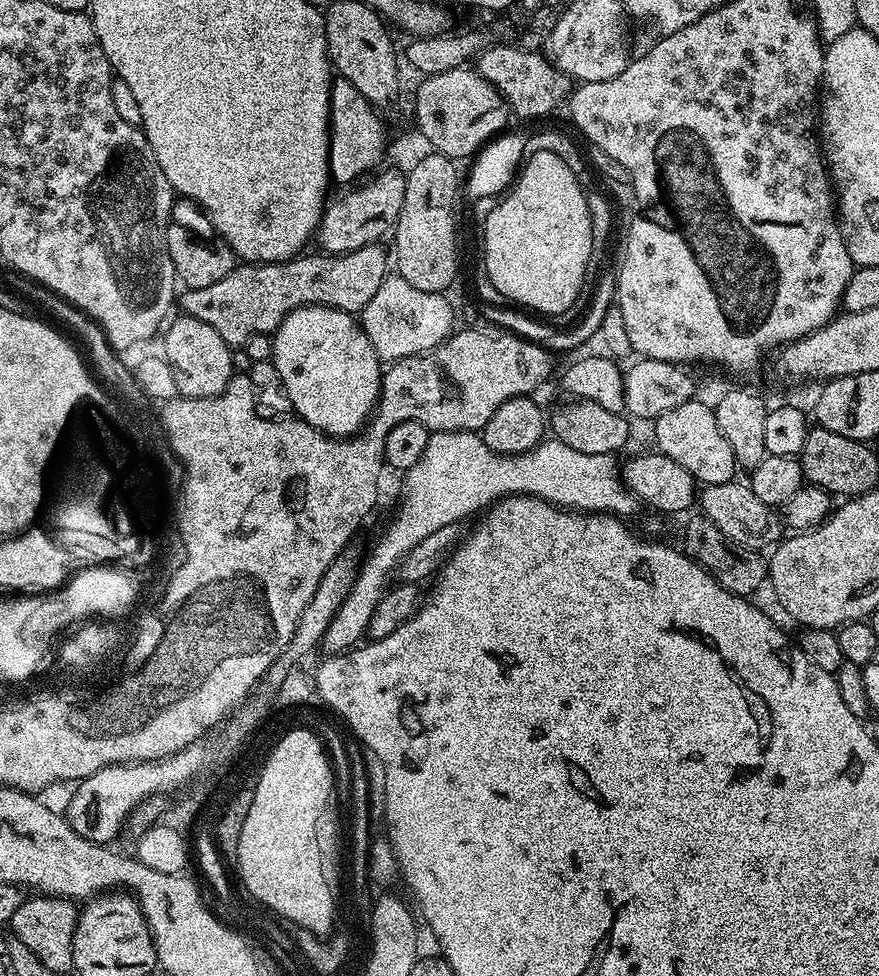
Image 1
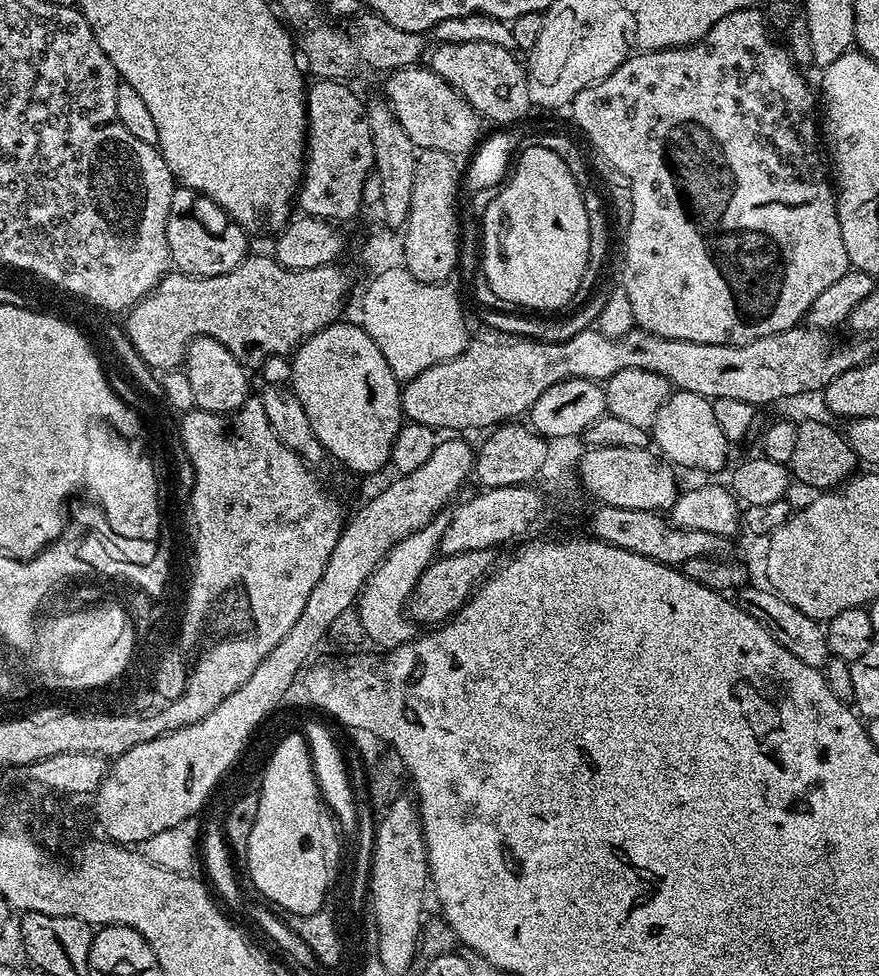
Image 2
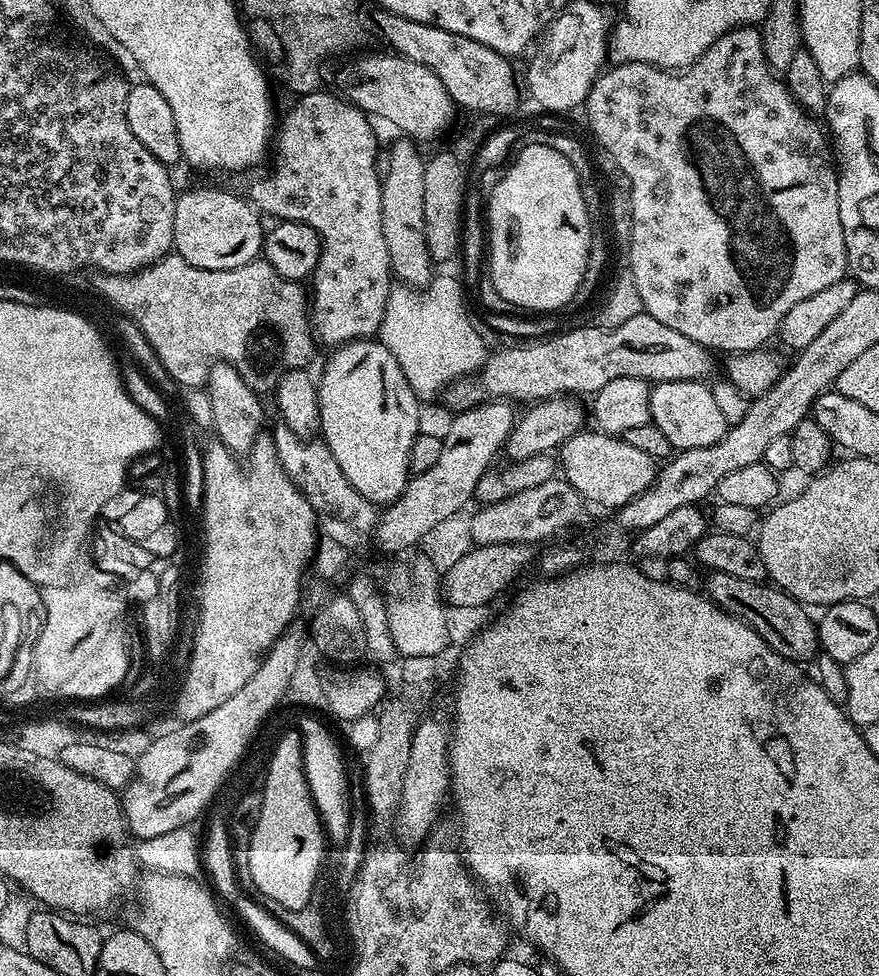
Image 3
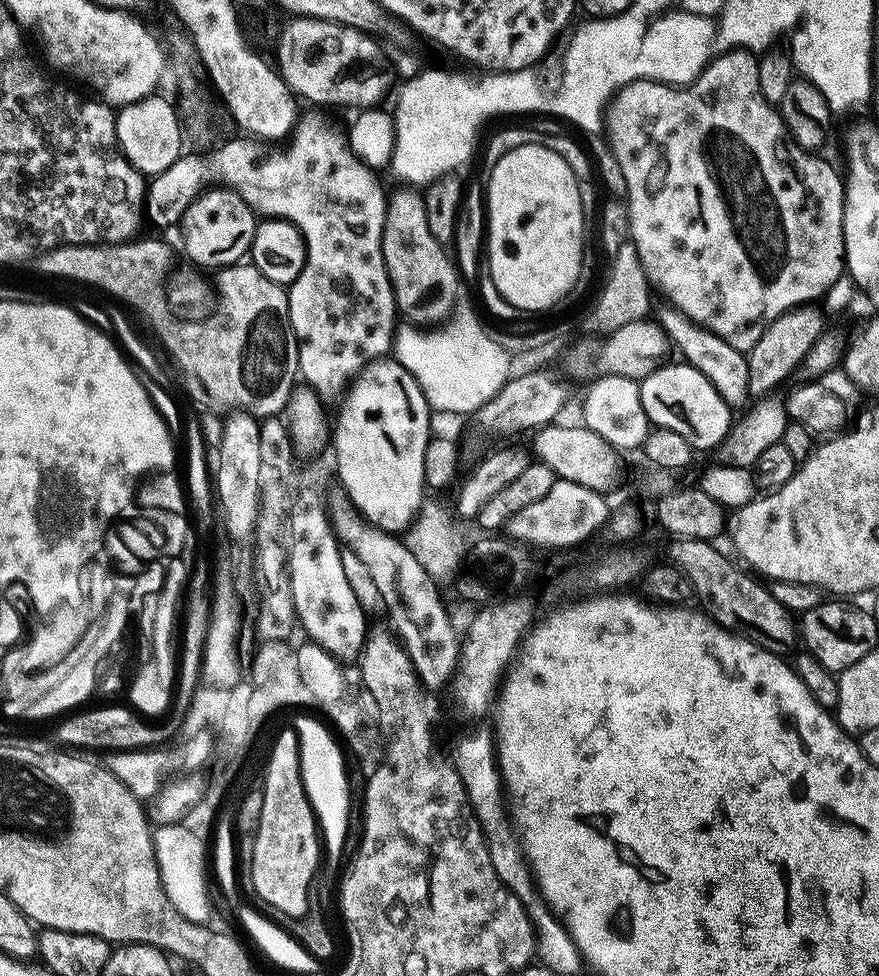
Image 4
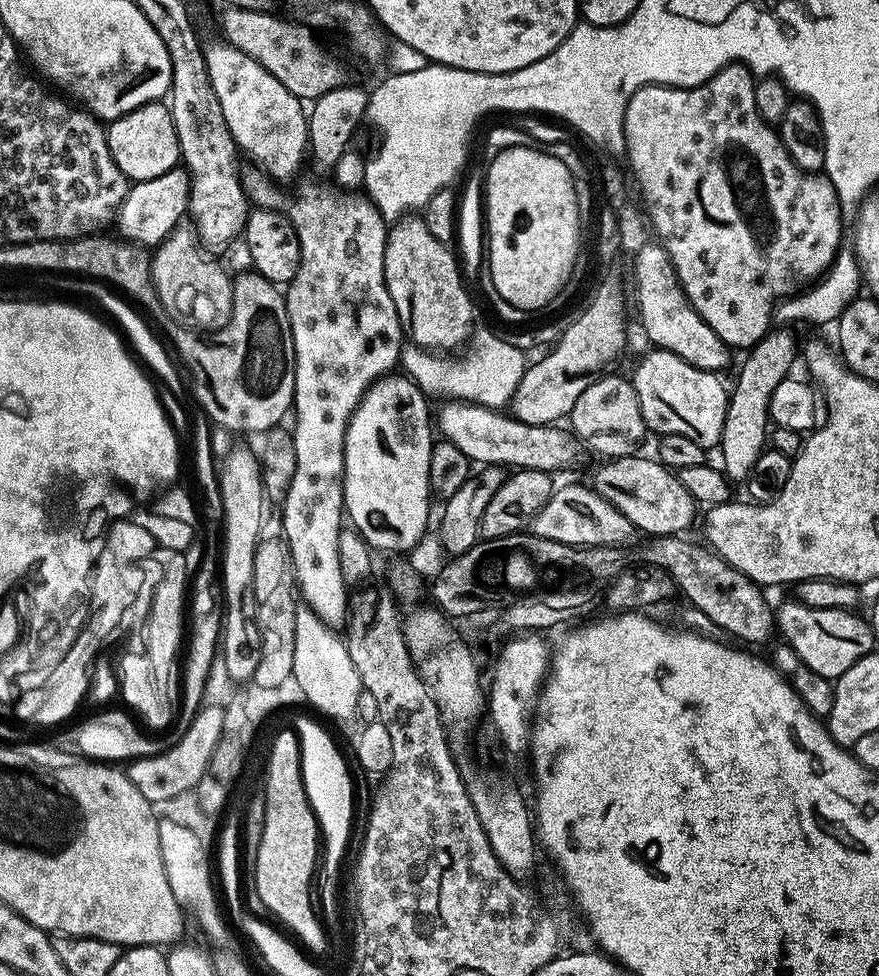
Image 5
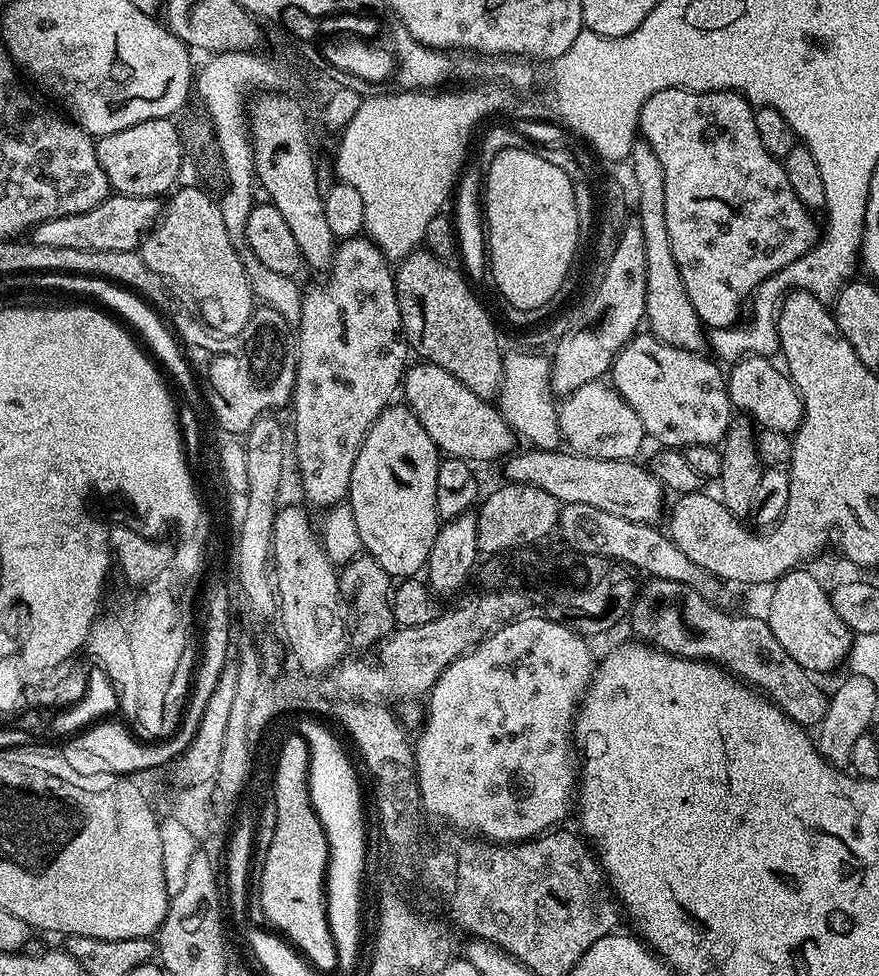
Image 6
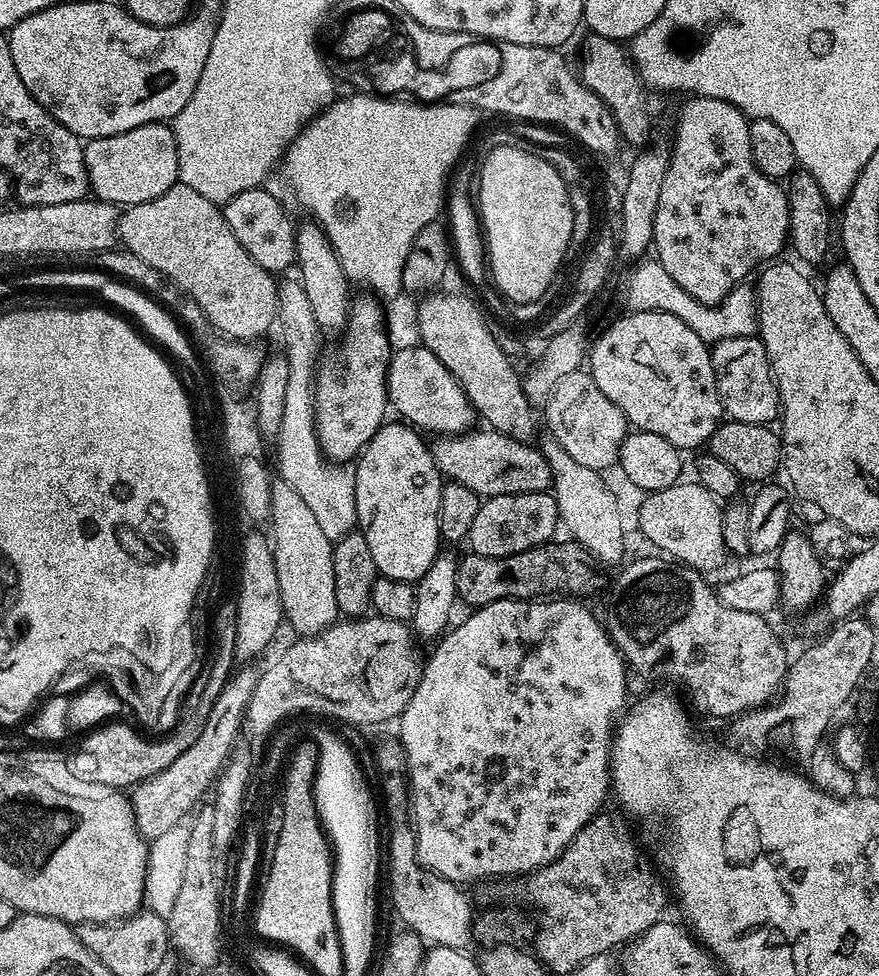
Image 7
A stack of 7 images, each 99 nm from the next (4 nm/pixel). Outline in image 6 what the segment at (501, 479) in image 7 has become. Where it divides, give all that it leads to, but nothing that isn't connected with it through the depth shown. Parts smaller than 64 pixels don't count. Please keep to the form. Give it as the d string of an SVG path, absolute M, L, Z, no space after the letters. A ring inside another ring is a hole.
M531 446L525 452L516 450L503 461L505 481L513 484L530 484L554 494L561 505L589 504L597 510L606 510L606 514L618 514L634 522L652 524L665 511L664 496L666 489L652 473L651 467L644 468L635 459L611 460L583 456L571 450L542 450Z

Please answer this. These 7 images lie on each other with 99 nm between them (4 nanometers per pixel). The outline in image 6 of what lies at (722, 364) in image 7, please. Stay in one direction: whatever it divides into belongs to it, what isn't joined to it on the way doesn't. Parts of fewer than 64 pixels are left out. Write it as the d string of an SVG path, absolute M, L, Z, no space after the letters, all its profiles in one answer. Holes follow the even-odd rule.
M744 356L735 361L726 372L728 397L737 413L751 418L761 429L792 434L804 419L804 402L787 371L776 369L770 361L768 356Z

